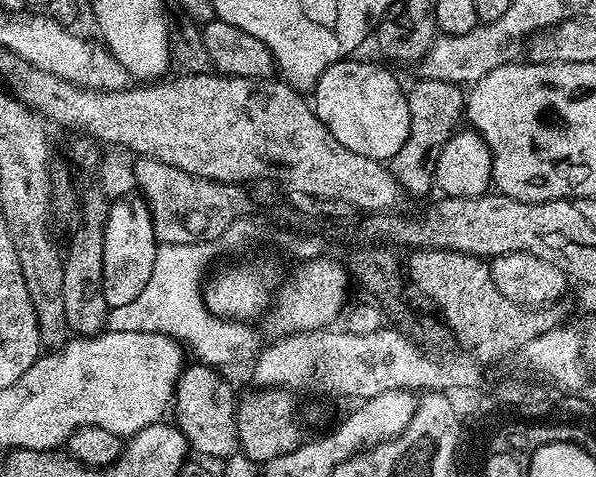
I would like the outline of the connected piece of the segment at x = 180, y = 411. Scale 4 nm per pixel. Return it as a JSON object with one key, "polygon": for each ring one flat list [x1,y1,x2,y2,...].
{"polygon":[[192,363,185,366,173,393,172,413,178,429,186,435,189,446,208,457,224,461,239,452,236,407,238,399,231,385,213,366]]}

